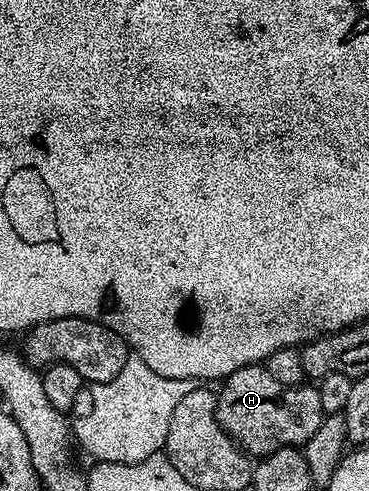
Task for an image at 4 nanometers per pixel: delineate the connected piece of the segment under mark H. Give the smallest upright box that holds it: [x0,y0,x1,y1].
[216,364,326,458]

